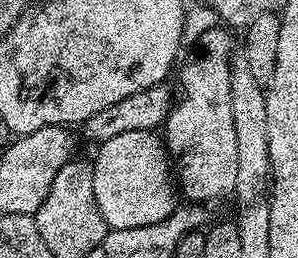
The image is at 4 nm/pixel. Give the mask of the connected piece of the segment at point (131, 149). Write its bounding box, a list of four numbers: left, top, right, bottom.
[92,130,176,229]

